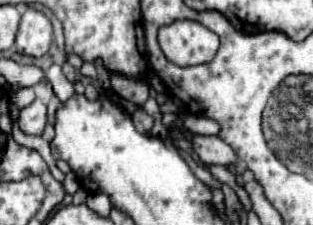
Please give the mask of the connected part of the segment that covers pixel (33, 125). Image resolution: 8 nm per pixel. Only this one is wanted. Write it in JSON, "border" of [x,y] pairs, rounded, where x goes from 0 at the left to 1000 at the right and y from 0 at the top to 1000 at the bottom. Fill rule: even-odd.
{"border":[[[105,444],[93,471],[80,471],[61,507],[61,569],[80,596],[131,604],[150,560],[150,471],[131,444]]]}

